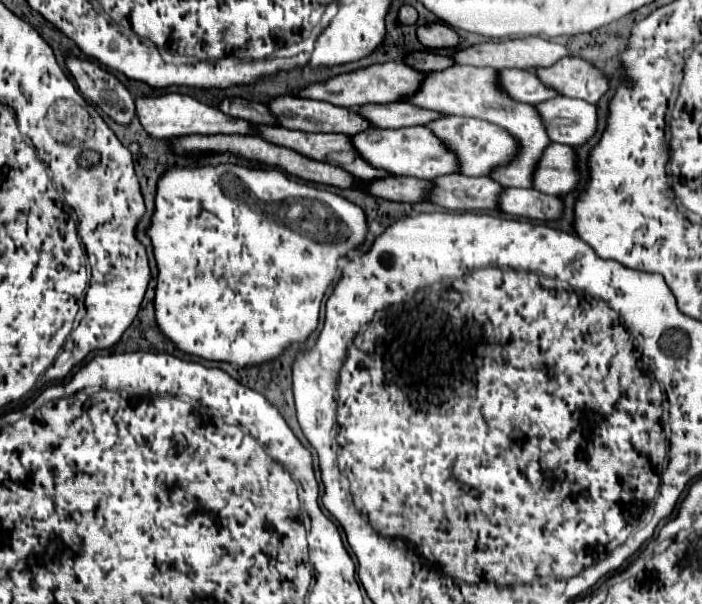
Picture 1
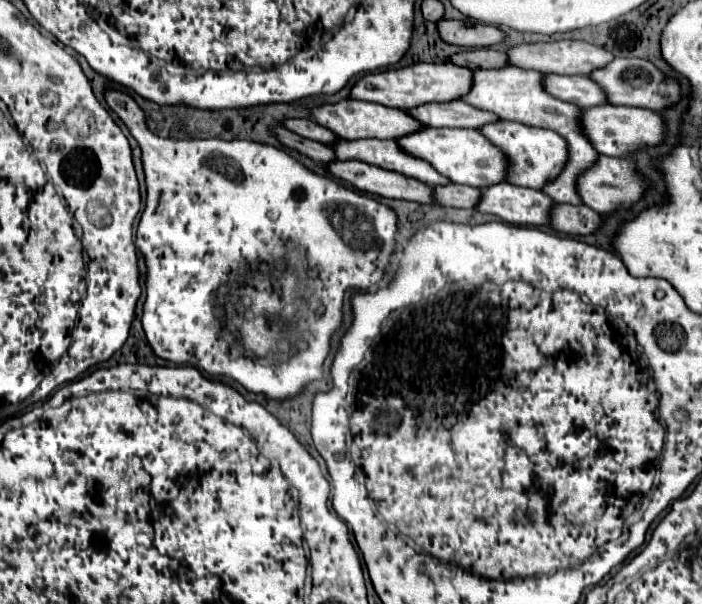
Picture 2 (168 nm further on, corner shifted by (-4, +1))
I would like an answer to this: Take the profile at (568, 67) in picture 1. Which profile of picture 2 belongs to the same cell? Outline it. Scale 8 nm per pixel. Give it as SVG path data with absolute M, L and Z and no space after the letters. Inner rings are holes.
M615 58L607 68L597 68L593 74L587 74L589 80L595 80L603 88L607 102L613 106L639 106L649 110L661 110L681 98L679 82L663 76L651 62L641 58Z

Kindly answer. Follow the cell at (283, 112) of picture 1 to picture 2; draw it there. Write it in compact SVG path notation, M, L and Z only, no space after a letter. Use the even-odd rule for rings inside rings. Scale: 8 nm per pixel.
M341 100L337 104L317 106L317 108L311 110L311 120L317 122L319 126L323 126L323 128L329 128L339 138L347 138L347 140L359 140L359 138L395 140L399 136L411 134L411 132L421 128L411 116L407 116L405 110L395 110L395 108L387 108L387 106L381 106L381 104L357 102L357 100Z

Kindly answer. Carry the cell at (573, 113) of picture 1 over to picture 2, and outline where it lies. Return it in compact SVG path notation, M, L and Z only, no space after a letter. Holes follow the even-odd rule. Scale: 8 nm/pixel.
M611 106L603 108L583 108L583 134L591 140L591 146L599 154L607 156L627 156L641 146L657 146L663 140L663 118L657 112L631 106Z

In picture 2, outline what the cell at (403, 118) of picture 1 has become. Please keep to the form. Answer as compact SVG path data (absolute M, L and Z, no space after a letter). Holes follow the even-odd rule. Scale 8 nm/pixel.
M447 102L447 104L423 104L423 108L407 110L409 116L415 116L423 126L435 128L479 128L487 122L497 120L495 114L473 108L463 102Z

